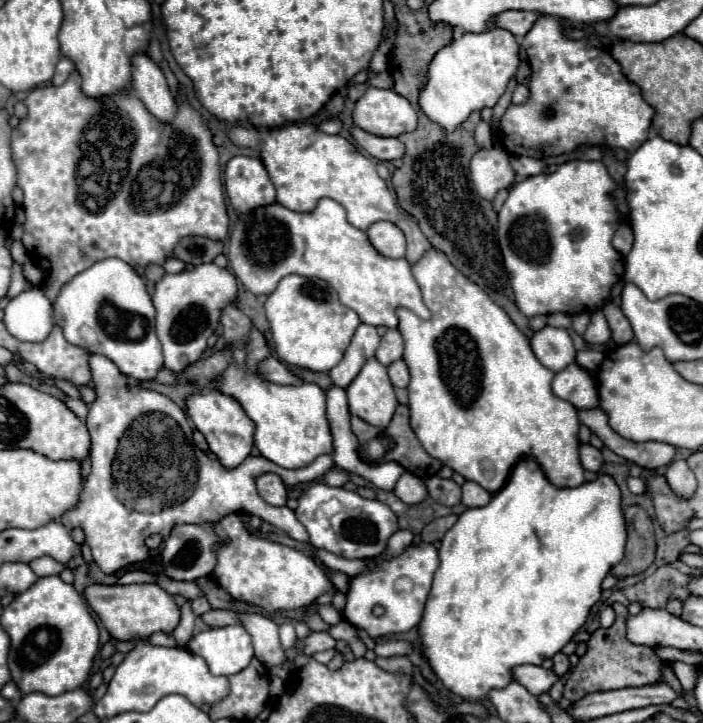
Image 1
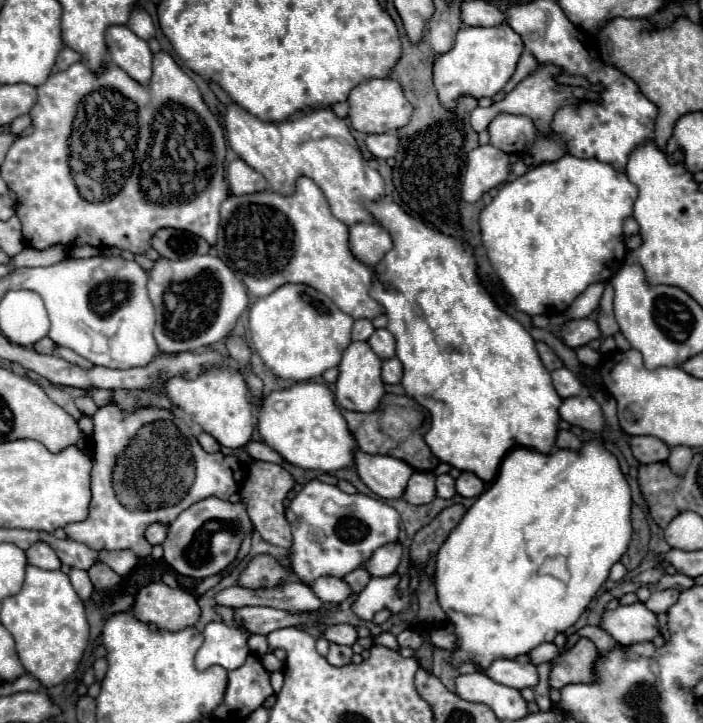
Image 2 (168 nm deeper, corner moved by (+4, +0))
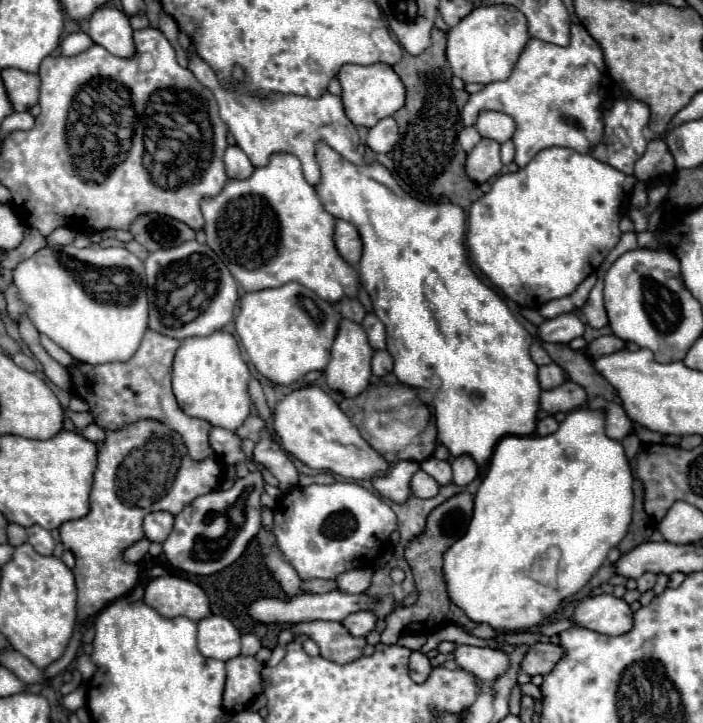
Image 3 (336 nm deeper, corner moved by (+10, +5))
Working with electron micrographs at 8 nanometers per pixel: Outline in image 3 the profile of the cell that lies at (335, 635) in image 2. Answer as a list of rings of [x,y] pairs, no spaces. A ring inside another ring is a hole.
[[[359,611],[359,613],[349,615],[343,621],[343,625],[349,629],[351,635],[357,635],[357,637],[369,635],[377,625],[377,615],[373,611]]]

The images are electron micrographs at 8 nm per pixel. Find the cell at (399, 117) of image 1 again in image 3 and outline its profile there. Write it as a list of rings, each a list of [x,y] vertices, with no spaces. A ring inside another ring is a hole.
[[[343,65],[339,71],[339,83],[343,89],[341,99],[345,105],[345,113],[355,125],[373,127],[377,121],[393,115],[405,105],[405,87],[391,65]]]

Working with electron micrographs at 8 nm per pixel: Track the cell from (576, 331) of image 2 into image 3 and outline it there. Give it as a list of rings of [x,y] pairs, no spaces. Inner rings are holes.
[[[565,313],[543,321],[539,325],[539,339],[545,343],[569,343],[571,339],[581,337],[583,331],[583,321],[573,313]]]

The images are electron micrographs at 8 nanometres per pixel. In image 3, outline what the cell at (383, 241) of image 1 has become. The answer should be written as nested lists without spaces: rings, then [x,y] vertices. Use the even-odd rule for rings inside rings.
[[[337,221],[335,223],[335,247],[339,251],[339,255],[351,265],[357,267],[359,259],[361,259],[361,237],[357,235],[357,229],[351,223],[345,221]]]

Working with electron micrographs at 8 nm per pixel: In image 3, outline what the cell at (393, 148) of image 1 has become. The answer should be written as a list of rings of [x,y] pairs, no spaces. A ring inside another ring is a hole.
[[[385,117],[375,127],[369,129],[367,145],[375,153],[389,153],[395,147],[397,139],[399,139],[399,129],[397,129],[395,119],[393,117]]]

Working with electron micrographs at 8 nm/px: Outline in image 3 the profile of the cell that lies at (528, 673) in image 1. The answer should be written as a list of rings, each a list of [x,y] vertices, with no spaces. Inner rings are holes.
[[[457,645],[453,655],[455,655],[455,663],[461,669],[473,673],[481,681],[495,681],[509,667],[507,655],[503,651],[495,651],[489,647]]]

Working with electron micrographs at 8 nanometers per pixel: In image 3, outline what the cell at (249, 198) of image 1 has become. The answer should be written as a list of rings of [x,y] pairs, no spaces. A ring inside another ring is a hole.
[[[227,147],[223,159],[225,159],[225,171],[231,179],[247,179],[255,169],[249,157],[239,147]]]

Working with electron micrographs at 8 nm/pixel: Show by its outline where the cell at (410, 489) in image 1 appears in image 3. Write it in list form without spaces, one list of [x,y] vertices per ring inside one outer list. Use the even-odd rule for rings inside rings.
[[[417,471],[411,481],[411,491],[415,497],[423,497],[423,499],[435,497],[439,493],[439,483],[425,471]]]

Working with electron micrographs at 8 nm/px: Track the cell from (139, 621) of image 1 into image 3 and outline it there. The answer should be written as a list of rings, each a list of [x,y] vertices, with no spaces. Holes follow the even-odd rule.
[[[165,575],[149,581],[145,603],[155,607],[163,617],[183,615],[191,621],[201,621],[211,613],[207,593],[193,581]]]

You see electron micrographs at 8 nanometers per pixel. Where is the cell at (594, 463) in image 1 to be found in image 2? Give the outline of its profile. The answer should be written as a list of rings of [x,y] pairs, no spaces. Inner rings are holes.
[[[561,430],[559,432],[559,436],[557,436],[557,448],[561,448],[561,450],[573,450],[573,452],[577,452],[577,450],[581,450],[581,440],[573,434],[573,432],[569,432],[569,430]]]

